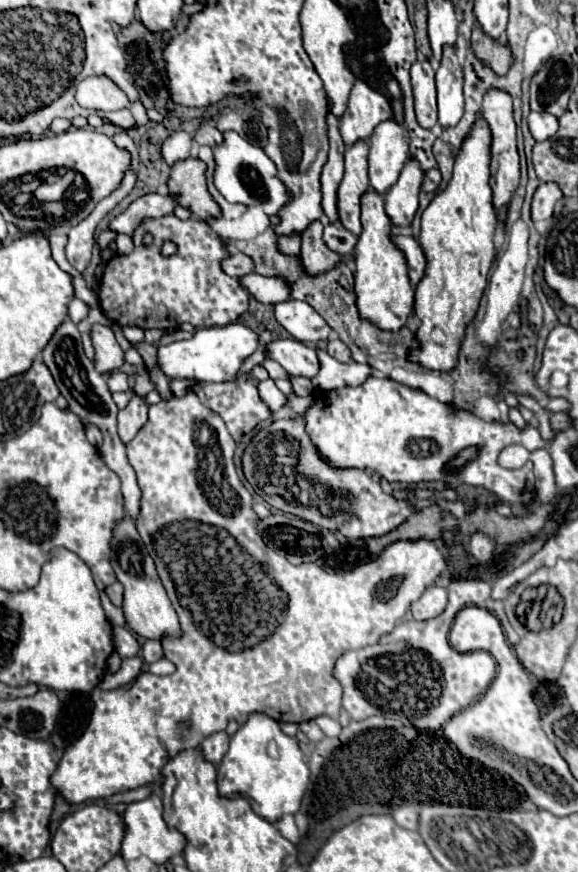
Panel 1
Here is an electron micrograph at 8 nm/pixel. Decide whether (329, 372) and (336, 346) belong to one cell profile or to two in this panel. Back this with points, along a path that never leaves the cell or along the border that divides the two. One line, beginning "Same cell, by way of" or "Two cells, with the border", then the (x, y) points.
Two cells, with the border (324, 347), (325, 351), (327, 351), (327, 353), (330, 356), (332, 356), (332, 358), (338, 360), (338, 362), (348, 363), (353, 361)

